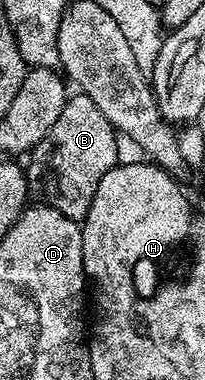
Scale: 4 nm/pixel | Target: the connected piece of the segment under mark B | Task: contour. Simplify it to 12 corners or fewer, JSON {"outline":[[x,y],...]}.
{"outline":[[72,93],[31,151],[28,191],[82,223],[116,128]]}

